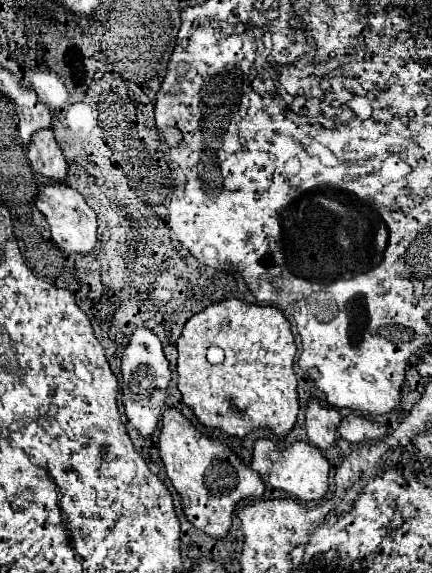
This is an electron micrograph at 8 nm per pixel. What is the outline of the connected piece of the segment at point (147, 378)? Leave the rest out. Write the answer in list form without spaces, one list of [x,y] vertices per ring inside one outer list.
[[[136,328],[136,332],[132,332],[132,338],[122,354],[122,378],[122,400],[128,422],[132,422],[142,436],[150,436],[160,422],[166,388],[170,382],[170,368],[162,350],[162,342],[152,330]]]

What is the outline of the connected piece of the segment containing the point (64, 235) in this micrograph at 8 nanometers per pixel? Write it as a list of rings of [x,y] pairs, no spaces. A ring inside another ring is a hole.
[[[50,182],[36,196],[36,206],[44,214],[44,218],[48,220],[52,238],[62,250],[78,252],[78,254],[86,254],[86,252],[94,250],[94,246],[96,246],[96,214],[84,202],[80,192],[76,192],[74,188],[70,188],[66,184]],[[70,246],[72,246],[72,250],[70,250]]]

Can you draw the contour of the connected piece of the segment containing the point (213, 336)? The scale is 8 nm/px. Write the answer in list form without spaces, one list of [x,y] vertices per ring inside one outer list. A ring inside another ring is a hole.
[[[236,298],[212,304],[186,322],[178,340],[178,390],[182,392],[182,402],[194,410],[204,426],[220,428],[228,436],[244,438],[254,428],[270,428],[278,438],[284,438],[292,430],[298,414],[294,356],[296,344],[290,322],[278,308],[246,304]],[[210,346],[224,350],[224,362],[210,364],[206,360],[206,350]]]

